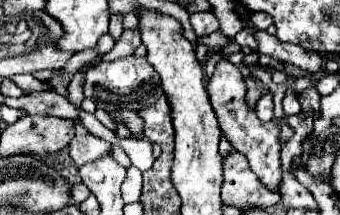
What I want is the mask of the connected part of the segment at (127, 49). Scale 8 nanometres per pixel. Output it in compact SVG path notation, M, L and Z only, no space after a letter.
M138 28L134 30L124 30L124 34L120 36L120 40L116 40L114 48L102 56L102 60L116 60L116 58L122 58L122 56L130 56L134 54L134 50L140 46L140 32Z

